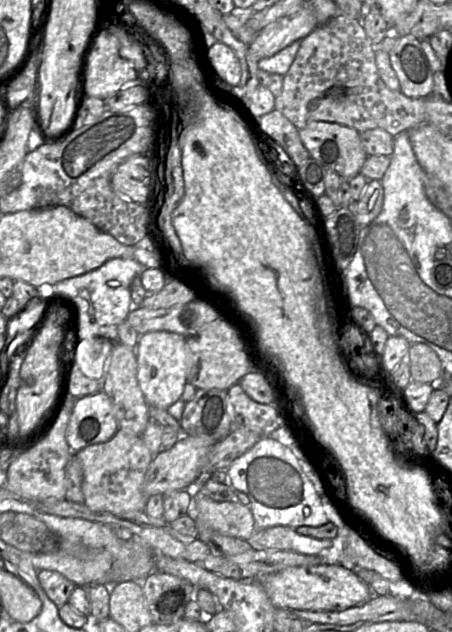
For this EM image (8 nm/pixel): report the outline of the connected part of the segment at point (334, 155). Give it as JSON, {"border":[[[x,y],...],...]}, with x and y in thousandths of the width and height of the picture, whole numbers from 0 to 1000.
{"border":[[[690,193],[662,206],[662,217],[686,248],[723,269],[743,271],[759,283],[796,274],[814,245],[801,233],[796,210],[777,201],[739,193]]]}

